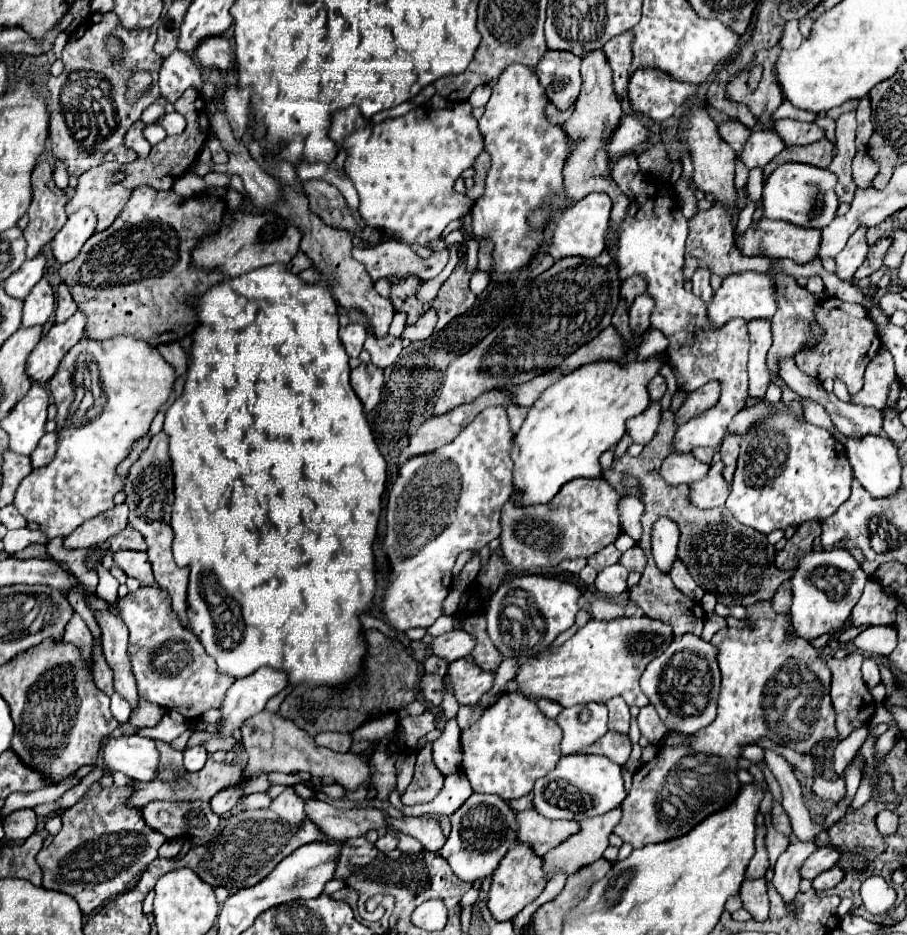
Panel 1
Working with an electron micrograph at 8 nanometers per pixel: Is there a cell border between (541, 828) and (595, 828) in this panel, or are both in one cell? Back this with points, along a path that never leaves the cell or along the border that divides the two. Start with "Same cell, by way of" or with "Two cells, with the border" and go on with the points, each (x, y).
Two cells, with the border (543, 856), (551, 852), (554, 847), (561, 845), (562, 841), (568, 839), (570, 835), (578, 833), (580, 831), (580, 822)

